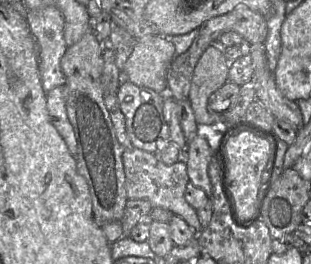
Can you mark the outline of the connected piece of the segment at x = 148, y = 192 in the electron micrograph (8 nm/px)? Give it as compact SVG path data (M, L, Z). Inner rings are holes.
M105 94L104 102L110 114L117 140L122 147L127 198L130 200L147 200L153 208L162 208L171 211L174 215L185 220L195 233L198 234L202 230L202 227L198 220L197 211L184 198L186 186L190 183L186 162L180 160L173 165L166 165L158 159L156 153L150 153L136 148L128 137L126 119L119 107L116 95Z

